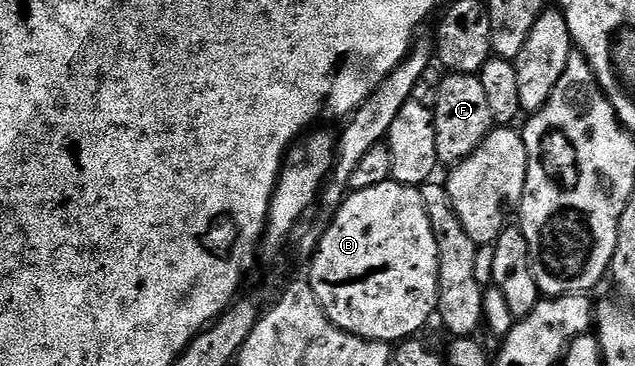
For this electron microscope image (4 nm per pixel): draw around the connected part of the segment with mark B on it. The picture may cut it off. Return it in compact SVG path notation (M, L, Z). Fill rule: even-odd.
M390 179L382 182L382 186L370 186L370 190L358 190L344 197L344 204L336 212L332 223L324 229L322 242L316 248L316 253L311 256L312 276L310 283L322 310L328 316L328 321L342 330L346 330L355 336L361 336L367 340L377 340L383 344L395 345L397 342L411 340L428 324L428 319L437 315L438 309L438 242L434 238L434 230L430 226L430 218L426 214L426 202L422 202L422 194L419 188L411 188L400 184L397 180Z

